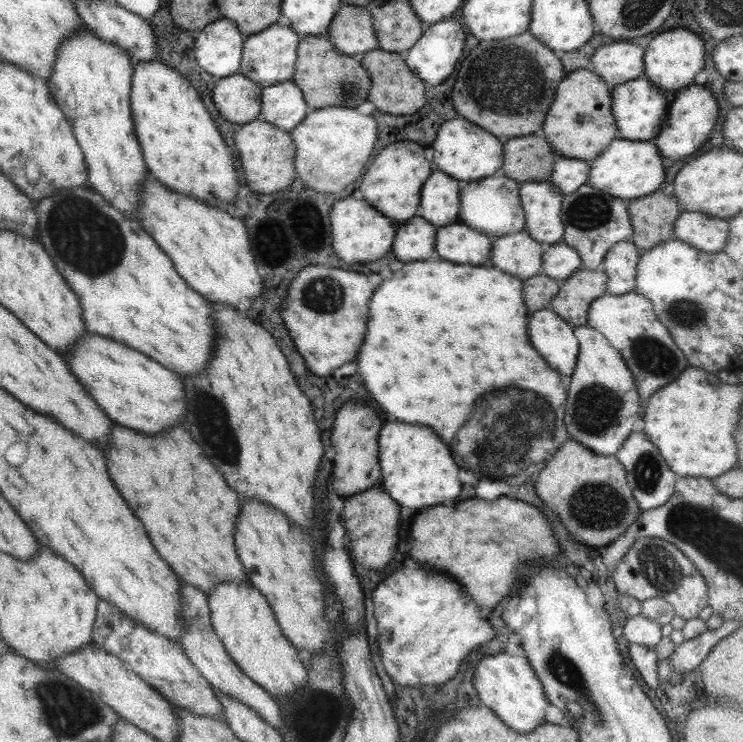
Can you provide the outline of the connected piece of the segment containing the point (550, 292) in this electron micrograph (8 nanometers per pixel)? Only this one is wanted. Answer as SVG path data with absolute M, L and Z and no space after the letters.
M537 273L535 276L523 279L521 292L523 292L523 302L527 306L527 312L535 312L541 308L548 308L550 300L557 294L560 283L551 278Z

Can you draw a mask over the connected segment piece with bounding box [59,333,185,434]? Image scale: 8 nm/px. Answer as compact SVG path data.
M91 333L82 334L74 342L71 352L65 353L65 356L59 355L77 382L85 386L85 392L93 398L93 402L111 420L125 428L145 434L161 434L169 430L171 424L177 424L185 414L179 378L151 358L121 346L119 342Z

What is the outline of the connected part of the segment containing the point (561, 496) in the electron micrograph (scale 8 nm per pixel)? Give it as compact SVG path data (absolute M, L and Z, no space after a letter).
M569 438L559 445L535 477L535 494L557 514L565 530L579 544L591 548L606 546L640 515L626 483L625 471L614 455L597 455Z

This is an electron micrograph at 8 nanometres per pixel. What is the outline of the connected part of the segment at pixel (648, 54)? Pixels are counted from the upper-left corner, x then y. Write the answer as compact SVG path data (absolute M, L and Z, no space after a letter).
M675 28L667 32L656 32L643 53L642 76L649 79L658 90L676 93L680 88L692 84L693 76L703 68L703 43L699 36Z

